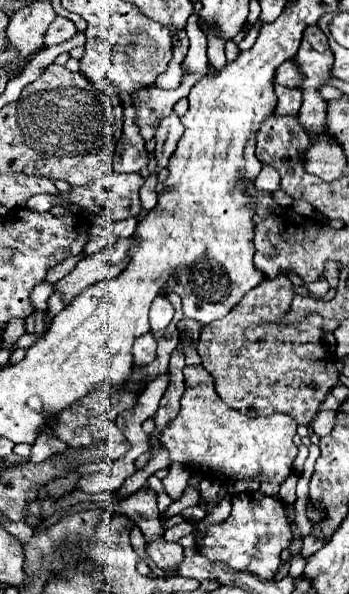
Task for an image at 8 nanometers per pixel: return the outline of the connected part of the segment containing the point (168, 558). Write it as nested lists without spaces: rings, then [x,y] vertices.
[[[158,538],[146,544],[146,554],[152,558],[152,562],[158,568],[164,568],[170,572],[182,560],[182,546],[178,542],[168,542],[164,538]]]

